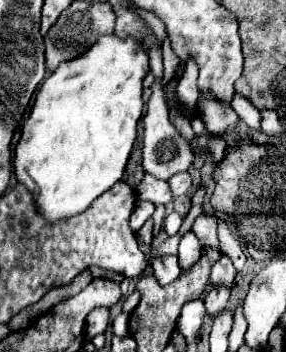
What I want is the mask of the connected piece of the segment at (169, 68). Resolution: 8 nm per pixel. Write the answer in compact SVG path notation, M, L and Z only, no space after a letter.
M169 37L165 38L165 43L162 45L163 52L163 67L164 78L162 80L162 87L164 87L176 74L180 65L180 59L173 53L170 47Z

